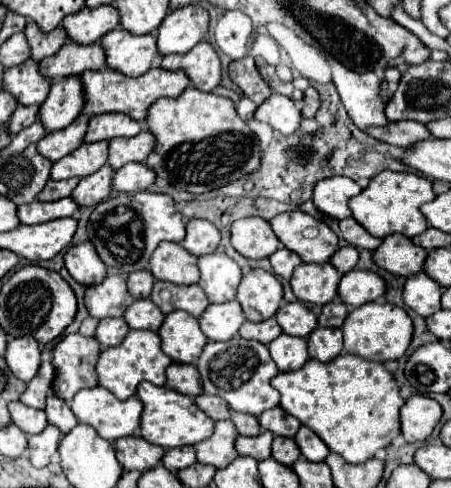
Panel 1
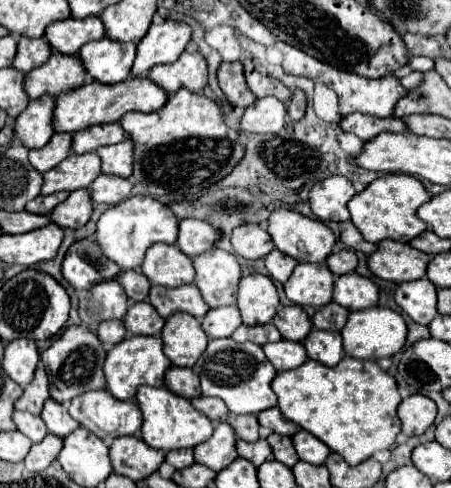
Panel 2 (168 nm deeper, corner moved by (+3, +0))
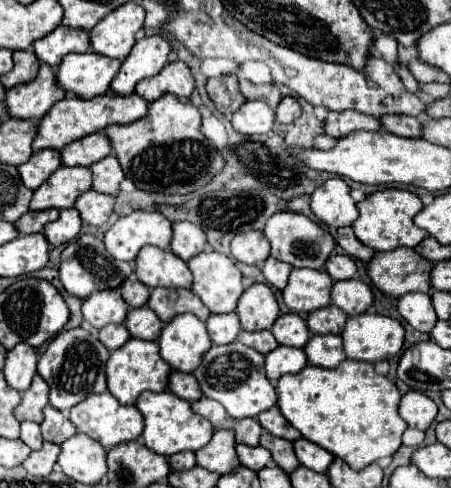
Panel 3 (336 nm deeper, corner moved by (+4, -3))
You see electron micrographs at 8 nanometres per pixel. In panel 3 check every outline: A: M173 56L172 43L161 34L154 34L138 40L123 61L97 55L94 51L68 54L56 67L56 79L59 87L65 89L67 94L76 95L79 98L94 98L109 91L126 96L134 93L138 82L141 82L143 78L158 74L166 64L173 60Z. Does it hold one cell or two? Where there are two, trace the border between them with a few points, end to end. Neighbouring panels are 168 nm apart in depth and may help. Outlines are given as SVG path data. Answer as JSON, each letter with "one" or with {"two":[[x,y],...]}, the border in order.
{"A":{"two":[[123,61],[109,84],[110,90]]}}

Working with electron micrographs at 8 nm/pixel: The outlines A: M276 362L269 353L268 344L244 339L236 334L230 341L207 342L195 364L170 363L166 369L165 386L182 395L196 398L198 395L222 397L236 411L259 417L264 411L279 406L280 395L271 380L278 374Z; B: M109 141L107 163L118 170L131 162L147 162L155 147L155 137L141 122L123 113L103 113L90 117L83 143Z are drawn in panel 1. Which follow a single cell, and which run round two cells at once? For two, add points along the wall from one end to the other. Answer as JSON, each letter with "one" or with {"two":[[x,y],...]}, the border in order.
{"A":{"two":[[195,364],[200,379],[203,393]]},"B":{"two":[[145,128],[133,136],[115,136],[109,142]]}}

